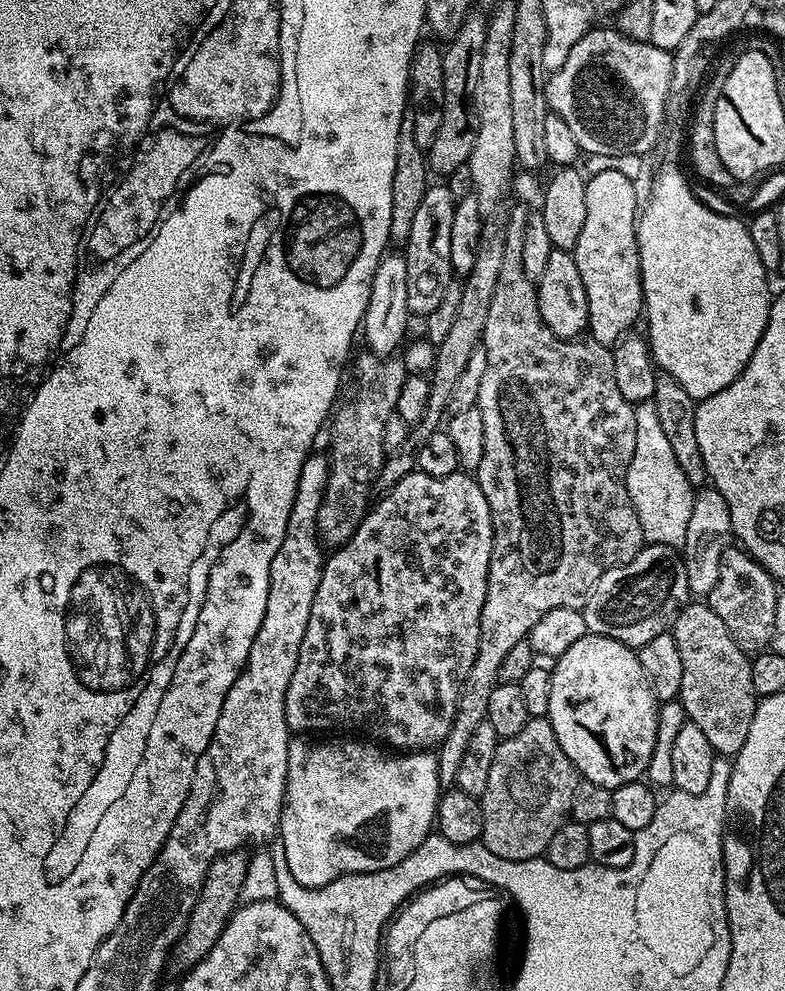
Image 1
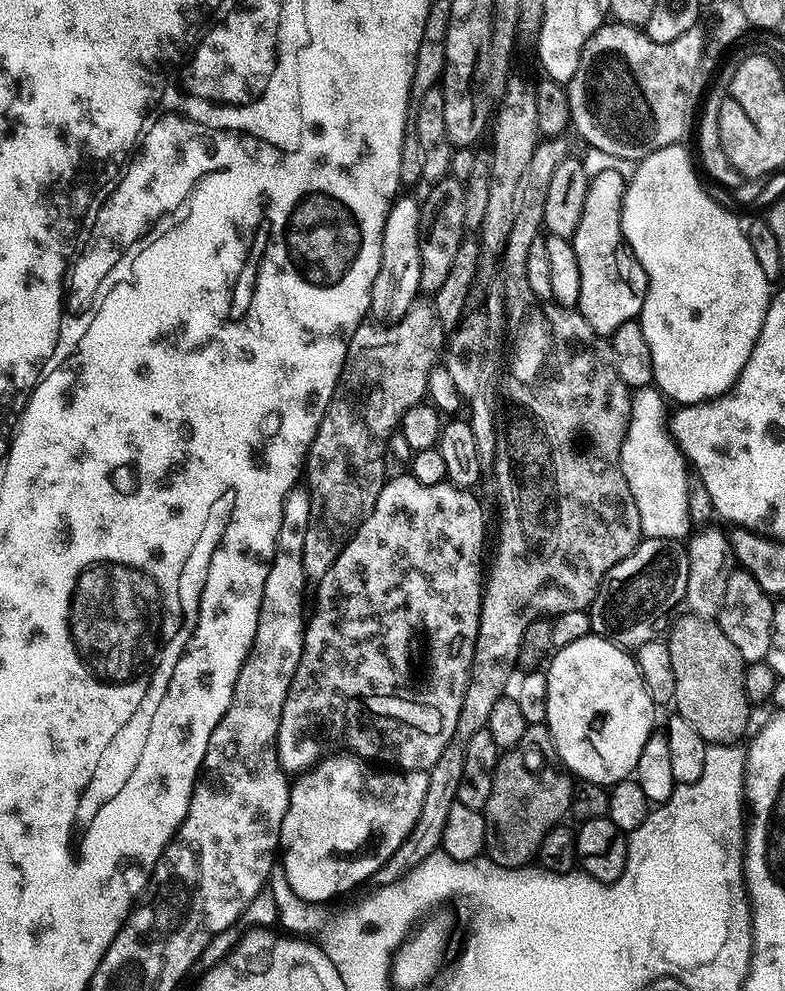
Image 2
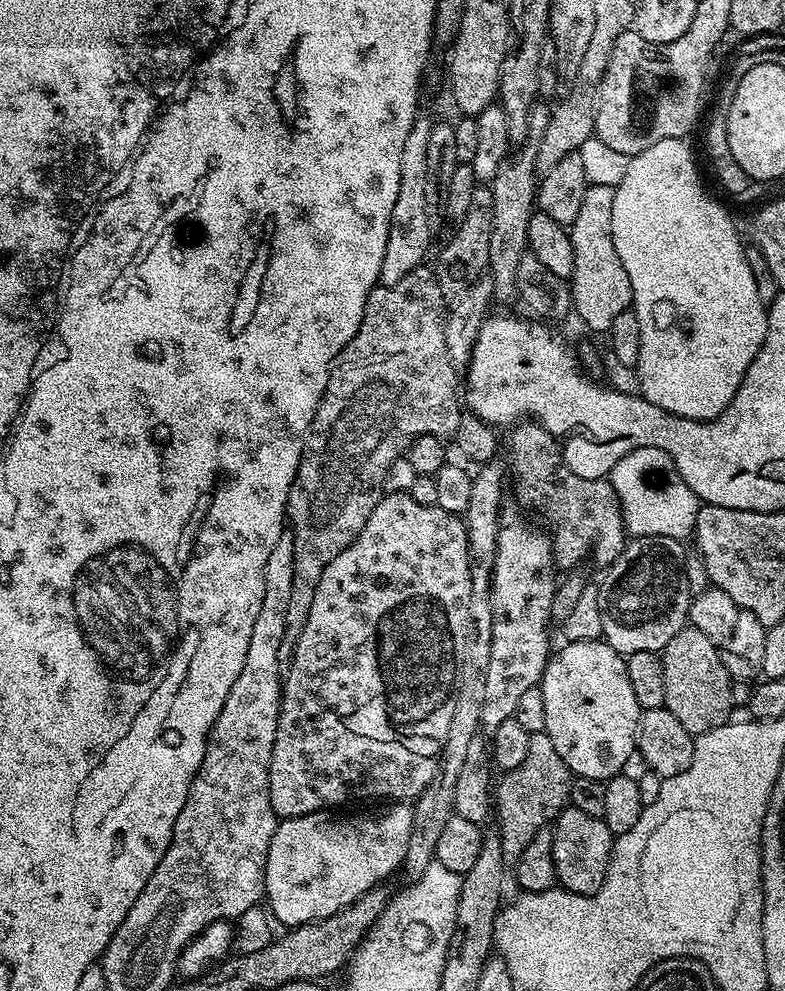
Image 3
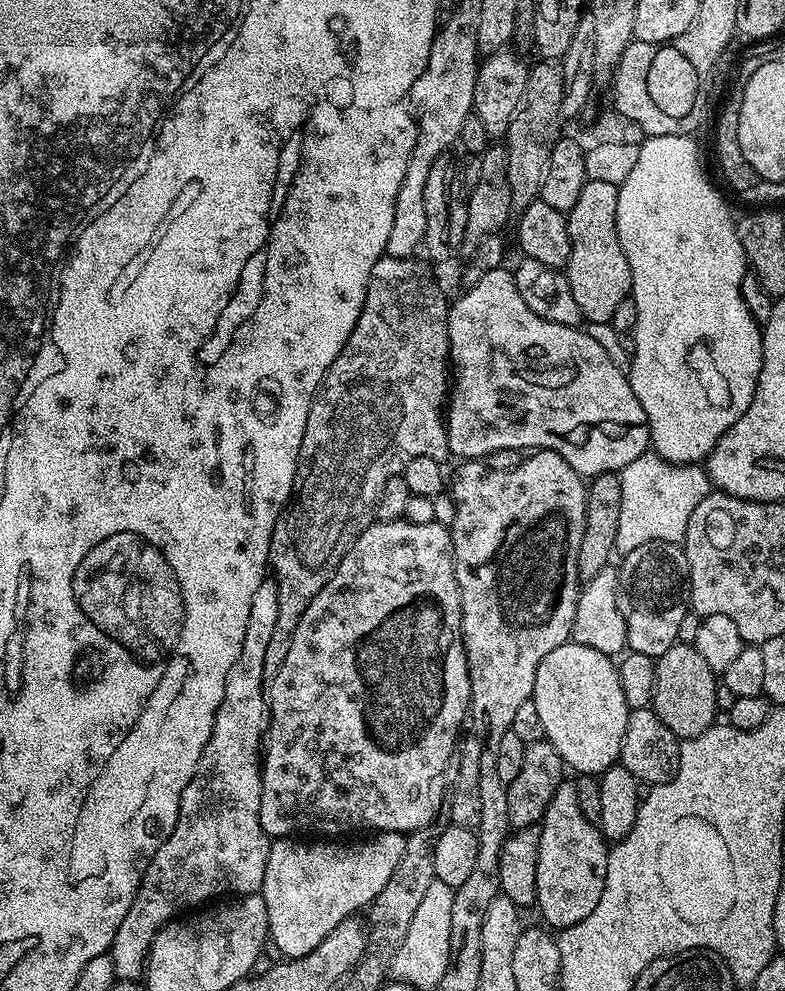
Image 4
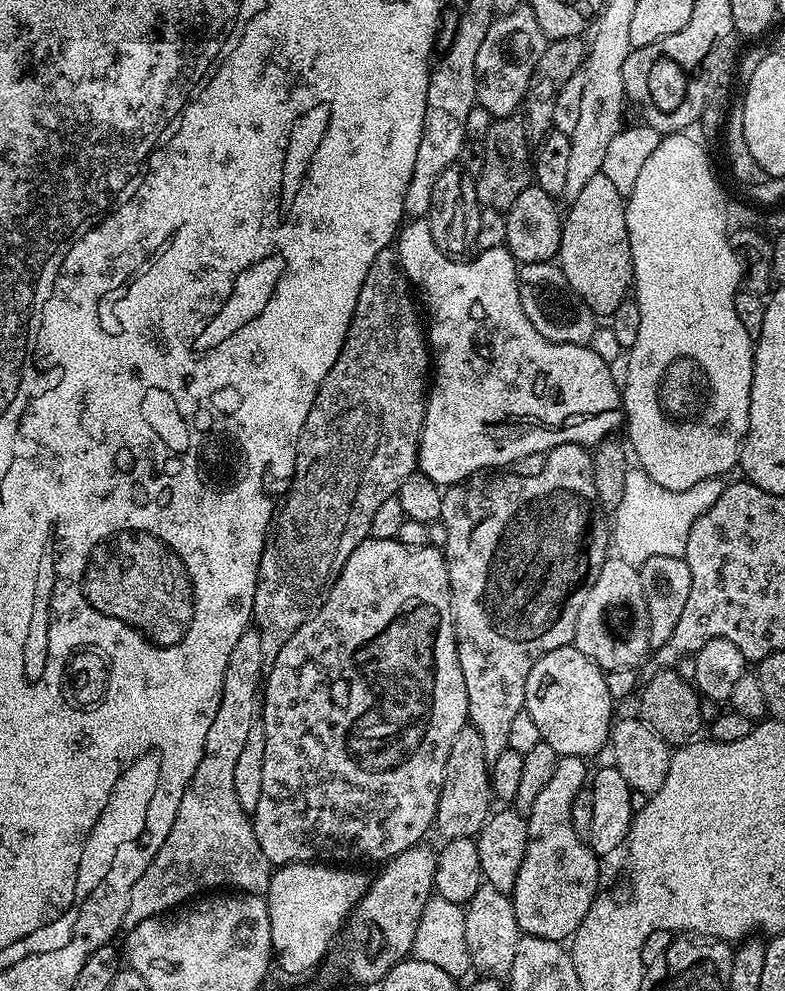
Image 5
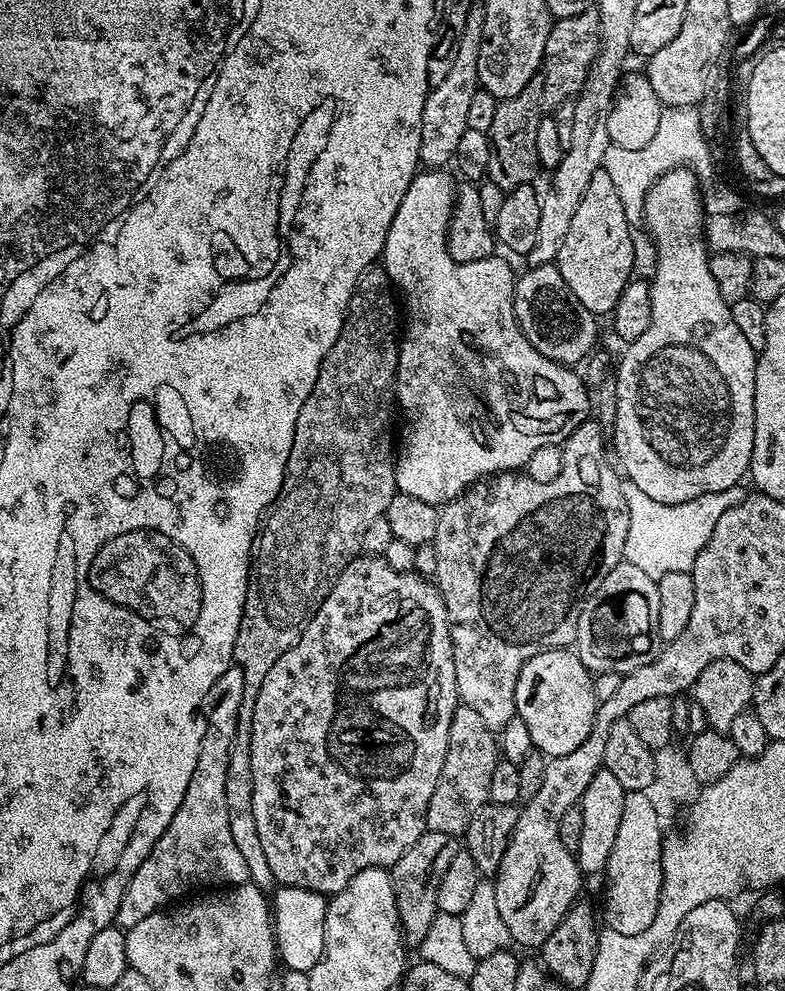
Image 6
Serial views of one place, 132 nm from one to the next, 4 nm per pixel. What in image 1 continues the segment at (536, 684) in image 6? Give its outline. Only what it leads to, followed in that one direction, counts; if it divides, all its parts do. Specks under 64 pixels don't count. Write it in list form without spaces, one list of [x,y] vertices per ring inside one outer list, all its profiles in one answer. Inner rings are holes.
[[[589,634],[578,638],[555,664],[556,668],[551,669],[550,710],[546,718],[552,723],[558,746],[562,746],[566,758],[570,758],[583,779],[603,788],[614,789],[641,779],[647,773],[650,758],[656,753],[658,701],[648,685],[639,655],[614,638]]]

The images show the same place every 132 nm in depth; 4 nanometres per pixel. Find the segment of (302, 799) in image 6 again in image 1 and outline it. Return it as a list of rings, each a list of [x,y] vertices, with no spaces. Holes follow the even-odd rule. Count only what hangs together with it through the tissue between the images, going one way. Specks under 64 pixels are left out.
[[[413,470],[381,496],[384,497],[377,504],[375,501],[365,512],[364,521],[356,533],[325,559],[322,578],[314,594],[314,606],[310,606],[310,622],[306,622],[306,634],[302,634],[298,662],[290,677],[290,686],[286,686],[286,722],[296,734],[312,734],[308,732],[315,728],[341,728],[344,734],[369,732],[377,736],[372,737],[377,741],[385,740],[380,742],[392,750],[432,750],[443,742],[450,730],[456,704],[460,700],[460,685],[474,662],[474,654],[478,654],[482,602],[486,602],[486,582],[492,553],[490,506],[475,475],[463,470],[457,470],[446,478],[434,478],[425,472]]]

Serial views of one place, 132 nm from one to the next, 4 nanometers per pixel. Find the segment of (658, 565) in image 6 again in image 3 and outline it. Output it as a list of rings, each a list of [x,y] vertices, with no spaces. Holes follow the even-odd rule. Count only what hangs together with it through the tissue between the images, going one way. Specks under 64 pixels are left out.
[[[657,448],[634,450],[612,467],[610,483],[624,511],[624,526],[629,537],[661,536],[684,542],[695,533],[702,501],[686,486],[670,454]]]

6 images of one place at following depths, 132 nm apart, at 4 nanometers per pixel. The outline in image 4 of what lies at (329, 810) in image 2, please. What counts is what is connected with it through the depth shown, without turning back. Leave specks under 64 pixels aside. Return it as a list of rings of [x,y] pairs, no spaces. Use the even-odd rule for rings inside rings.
[[[381,832],[371,838],[364,838],[361,844],[340,844],[344,842],[316,842],[320,844],[296,844],[292,838],[276,838],[268,845],[268,857],[266,858],[266,874],[260,887],[259,895],[264,897],[266,902],[266,914],[268,915],[268,934],[271,943],[276,943],[276,948],[281,952],[281,957],[297,960],[338,922],[342,922],[348,916],[356,916],[360,911],[367,909],[372,903],[372,899],[382,891],[382,886],[386,886],[386,881],[390,874],[398,867],[398,862],[402,859],[402,854],[406,850],[406,836],[402,832]]]

